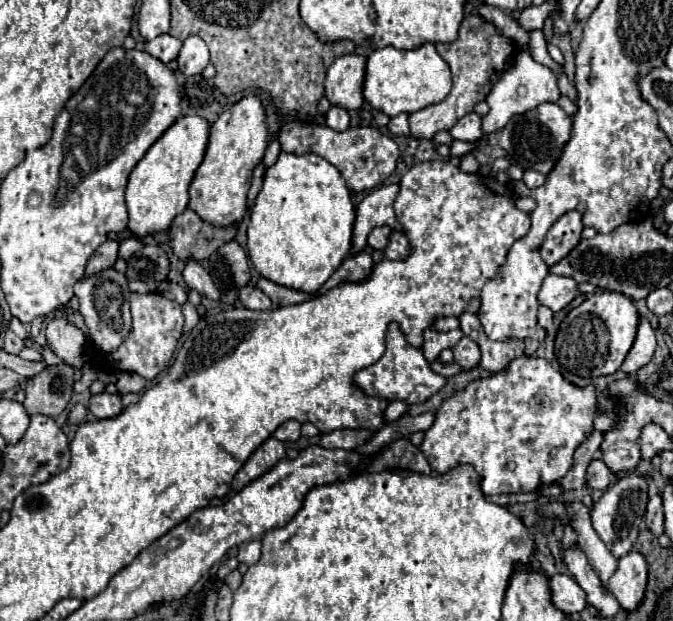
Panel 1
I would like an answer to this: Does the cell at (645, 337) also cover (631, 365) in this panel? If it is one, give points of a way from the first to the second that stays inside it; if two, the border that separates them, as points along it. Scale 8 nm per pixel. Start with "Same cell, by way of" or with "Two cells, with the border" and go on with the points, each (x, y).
Same cell, by way of (642, 353)

